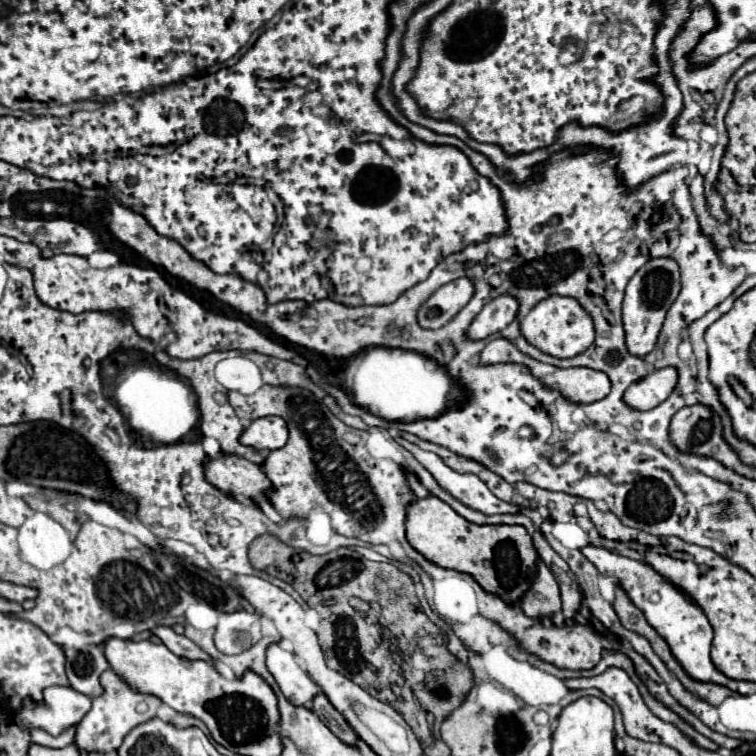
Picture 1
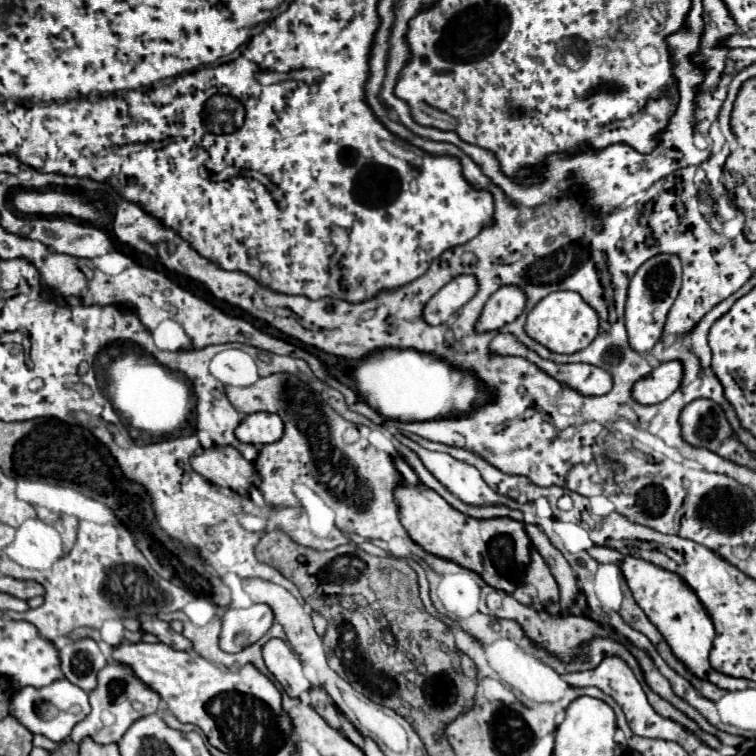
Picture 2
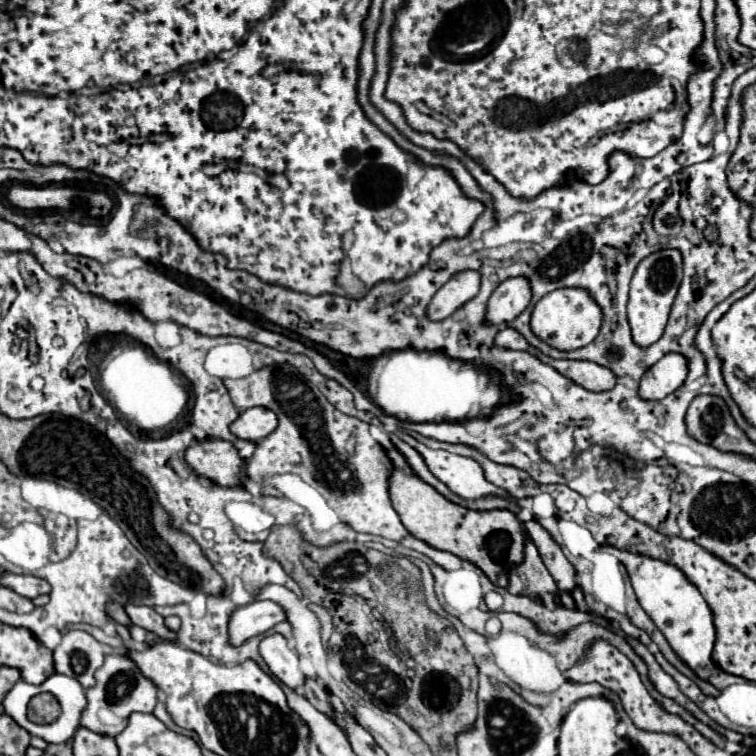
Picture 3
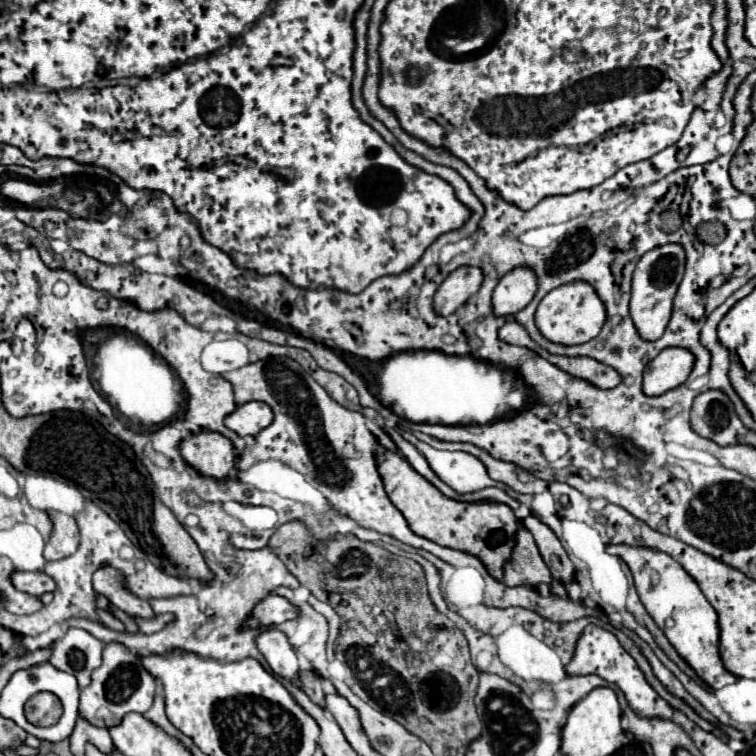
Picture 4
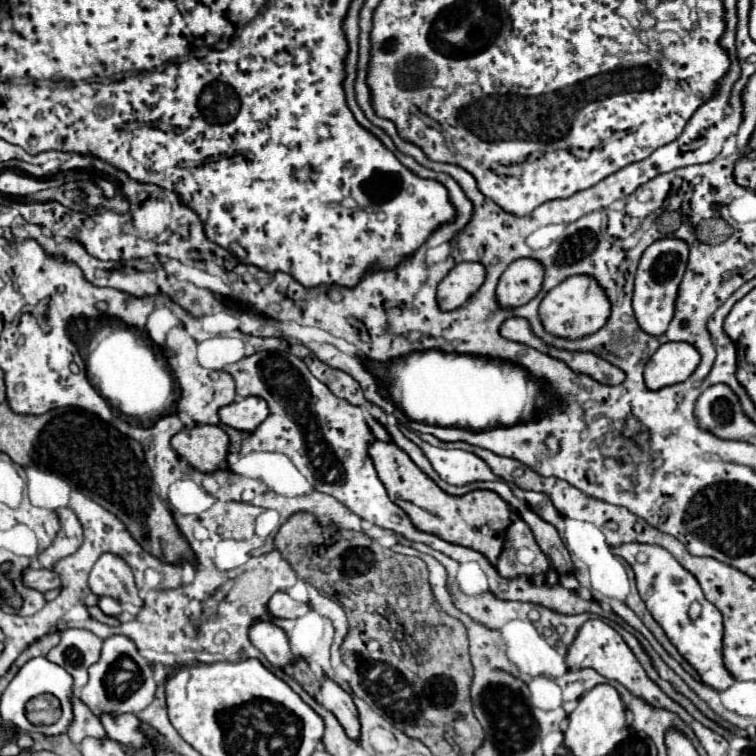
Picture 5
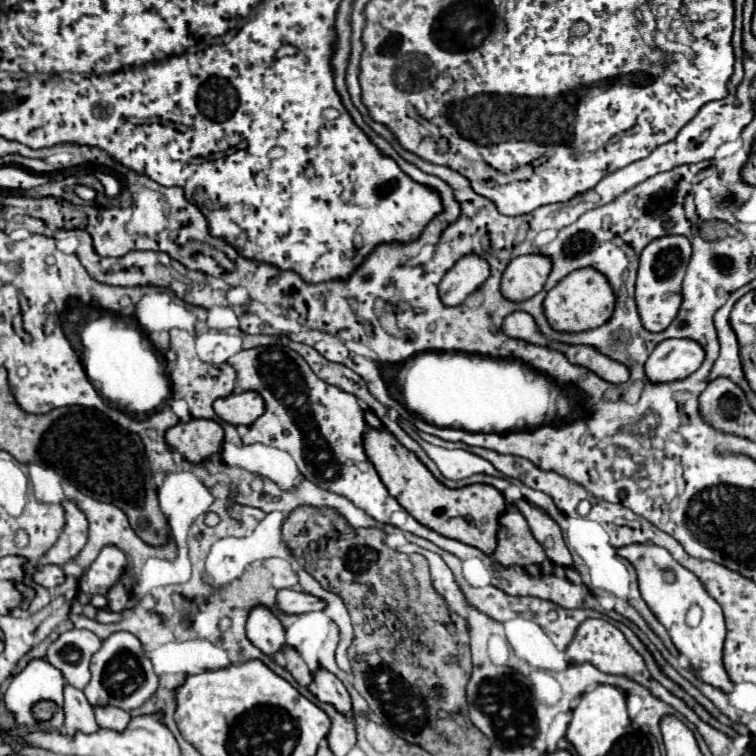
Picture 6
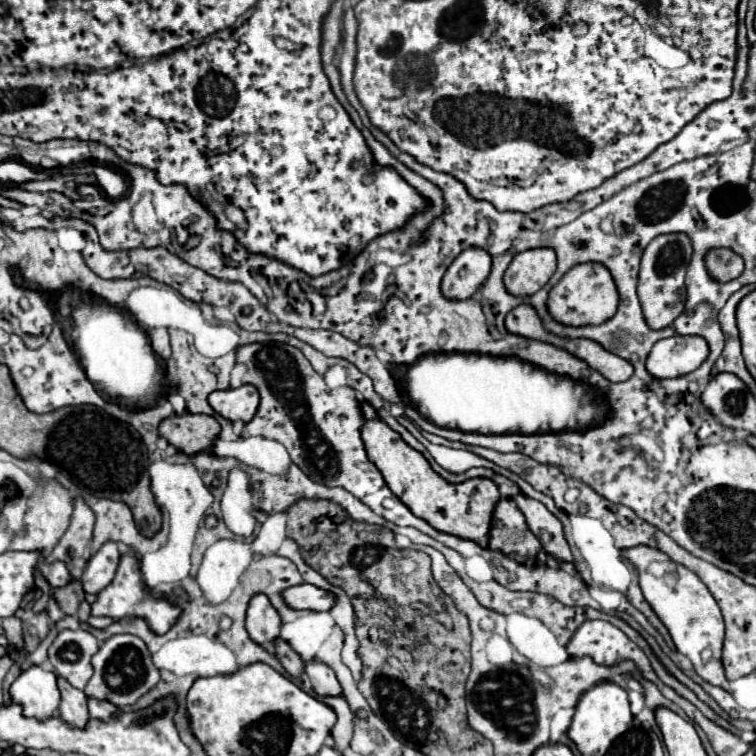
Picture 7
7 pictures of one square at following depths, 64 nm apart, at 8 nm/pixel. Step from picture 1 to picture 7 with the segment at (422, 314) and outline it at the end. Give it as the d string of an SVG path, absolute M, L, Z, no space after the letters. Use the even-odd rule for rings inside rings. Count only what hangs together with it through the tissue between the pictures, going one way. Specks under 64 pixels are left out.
M466 248L460 252L442 280L442 294L450 300L466 300L478 292L490 274L492 258L482 248Z

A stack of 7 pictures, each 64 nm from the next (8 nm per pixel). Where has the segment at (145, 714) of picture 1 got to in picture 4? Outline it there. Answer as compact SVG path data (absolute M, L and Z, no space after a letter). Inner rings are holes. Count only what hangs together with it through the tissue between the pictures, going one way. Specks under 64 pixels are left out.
M108 642L102 652L102 664L92 670L92 682L80 690L80 714L96 726L116 726L128 712L144 714L154 702L154 676L142 666L140 656L120 642Z

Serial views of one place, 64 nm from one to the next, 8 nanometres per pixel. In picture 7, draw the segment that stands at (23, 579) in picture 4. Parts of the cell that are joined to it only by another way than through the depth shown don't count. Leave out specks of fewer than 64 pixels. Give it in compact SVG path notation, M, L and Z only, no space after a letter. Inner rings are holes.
M54 562L54 564L50 564L50 572L48 572L46 578L48 578L48 582L50 582L54 588L66 586L66 584L72 580L66 562Z

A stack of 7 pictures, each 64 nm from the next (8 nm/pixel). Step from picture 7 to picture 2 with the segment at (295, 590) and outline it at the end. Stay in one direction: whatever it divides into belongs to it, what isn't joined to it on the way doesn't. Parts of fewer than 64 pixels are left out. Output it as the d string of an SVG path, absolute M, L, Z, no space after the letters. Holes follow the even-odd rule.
M252 604L250 608L228 608L222 616L220 648L224 652L240 652L260 640L274 624L274 612L268 604Z

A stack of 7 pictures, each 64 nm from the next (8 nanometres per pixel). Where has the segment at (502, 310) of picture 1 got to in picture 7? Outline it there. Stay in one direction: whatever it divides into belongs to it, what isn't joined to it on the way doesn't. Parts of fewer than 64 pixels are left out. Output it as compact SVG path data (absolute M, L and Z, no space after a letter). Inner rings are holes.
M532 248L514 256L504 284L510 294L530 296L538 292L556 270L556 252L552 248Z

